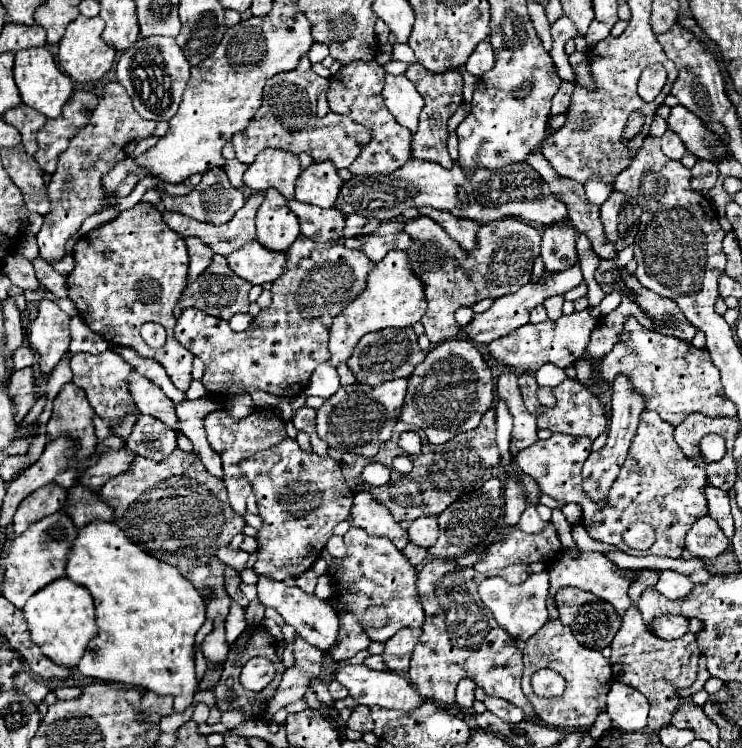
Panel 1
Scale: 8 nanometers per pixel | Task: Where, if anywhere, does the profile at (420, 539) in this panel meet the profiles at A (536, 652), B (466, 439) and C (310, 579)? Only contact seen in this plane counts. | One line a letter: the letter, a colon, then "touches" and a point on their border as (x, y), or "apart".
A: apart
B: touches (420, 516)
C: apart

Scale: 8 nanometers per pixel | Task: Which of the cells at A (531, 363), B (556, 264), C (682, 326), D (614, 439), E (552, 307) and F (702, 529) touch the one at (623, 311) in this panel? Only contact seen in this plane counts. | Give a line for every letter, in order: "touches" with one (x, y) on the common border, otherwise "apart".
A: touches (589, 337)
B: apart
C: touches (644, 309)
D: apart
E: apart
F: apart

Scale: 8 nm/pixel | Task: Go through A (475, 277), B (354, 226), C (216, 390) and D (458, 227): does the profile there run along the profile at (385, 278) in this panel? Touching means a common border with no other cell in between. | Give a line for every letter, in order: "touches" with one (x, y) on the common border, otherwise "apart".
A: touches (421, 280)
B: apart
C: touches (343, 310)
D: apart

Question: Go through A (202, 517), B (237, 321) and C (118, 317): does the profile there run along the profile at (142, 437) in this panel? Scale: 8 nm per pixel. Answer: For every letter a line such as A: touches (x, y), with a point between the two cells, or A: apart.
A: touches (155, 460)
B: apart
C: apart

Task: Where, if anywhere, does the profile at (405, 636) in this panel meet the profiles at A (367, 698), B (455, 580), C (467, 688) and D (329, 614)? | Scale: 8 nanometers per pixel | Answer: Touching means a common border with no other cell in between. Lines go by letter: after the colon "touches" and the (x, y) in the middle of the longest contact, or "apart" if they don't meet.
A: touches (397, 671)
B: touches (413, 649)
C: apart
D: apart

